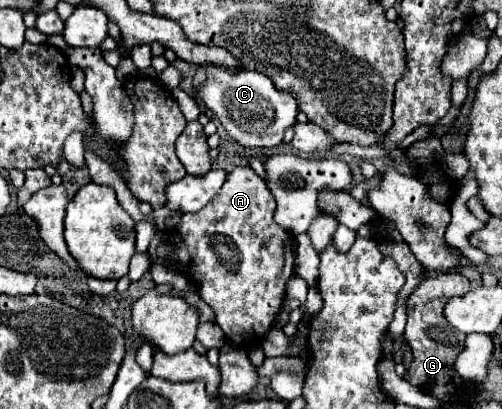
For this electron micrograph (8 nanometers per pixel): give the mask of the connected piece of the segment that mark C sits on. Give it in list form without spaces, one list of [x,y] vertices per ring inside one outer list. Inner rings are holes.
[[[208,66],[206,70],[208,80],[200,86],[200,96],[238,144],[246,148],[274,148],[282,144],[284,132],[296,122],[298,104],[294,96],[274,88],[274,82],[256,70],[230,72],[222,66]]]

